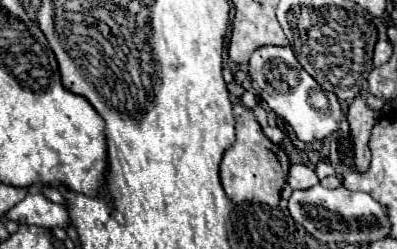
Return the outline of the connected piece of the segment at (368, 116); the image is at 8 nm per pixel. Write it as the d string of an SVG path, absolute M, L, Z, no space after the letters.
M359 93L347 111L347 121L351 125L351 135L355 143L355 167L357 171L365 171L369 167L371 151L369 151L369 135L375 123L379 121L381 111L375 111L367 105L363 93Z

